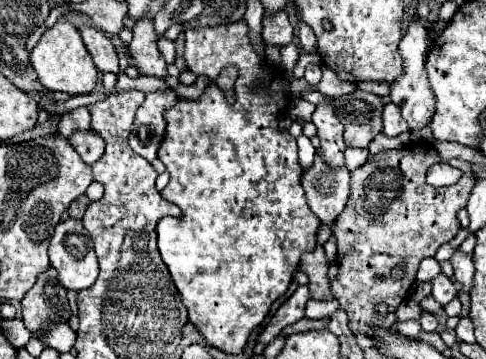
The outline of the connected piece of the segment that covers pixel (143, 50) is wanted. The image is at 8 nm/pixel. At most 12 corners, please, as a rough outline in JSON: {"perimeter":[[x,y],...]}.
{"perimeter":[[152,19],[134,27],[128,45],[142,75],[166,79]]}

